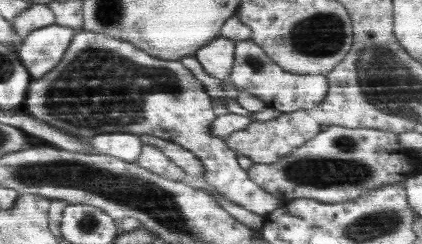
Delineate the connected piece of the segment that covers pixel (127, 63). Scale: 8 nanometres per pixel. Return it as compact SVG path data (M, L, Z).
M80 29L74 40L73 47L66 54L65 60L49 75L42 79L34 79L30 85L29 99L23 107L32 116L62 128L78 138L93 139L102 133L130 132L135 135L151 134L164 140L178 144L192 154L198 156L204 168L203 180L208 183L214 192L218 190L220 196L228 202L237 203L252 212L269 215L284 205L279 197L257 185L241 168L240 160L229 145L224 144L224 139L214 138L210 134L212 122L216 120L214 106L210 96L204 92L200 80L193 76L180 60L163 60L154 58L150 53L140 50L130 42L119 38L98 35Z

